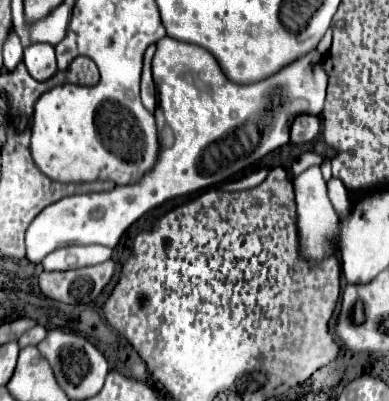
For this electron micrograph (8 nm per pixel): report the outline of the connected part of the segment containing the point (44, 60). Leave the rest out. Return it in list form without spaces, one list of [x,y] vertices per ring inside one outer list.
[[[34,44],[24,50],[24,64],[34,80],[48,80],[56,74],[56,56],[54,46]]]

